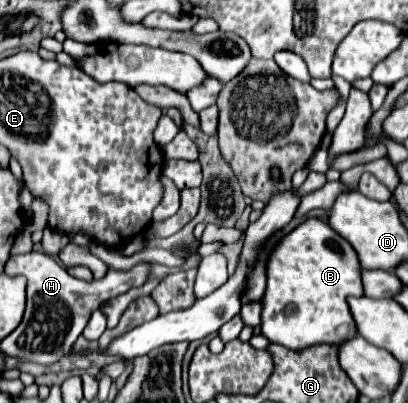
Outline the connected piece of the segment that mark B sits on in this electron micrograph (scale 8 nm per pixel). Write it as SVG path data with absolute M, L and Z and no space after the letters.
M307 218L295 230L285 234L267 258L267 288L261 298L261 332L273 342L291 350L303 350L313 344L341 344L353 338L355 322L351 318L347 296L361 296L361 266L355 250L329 224Z

